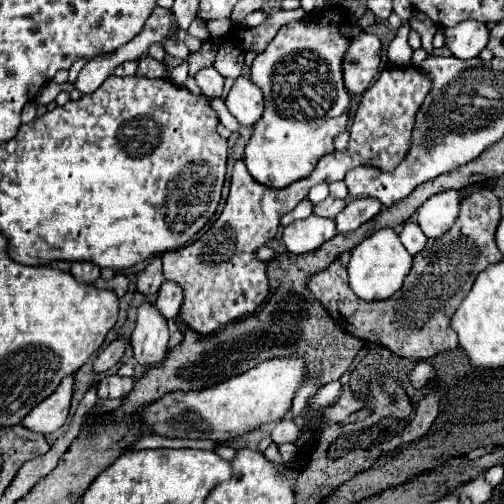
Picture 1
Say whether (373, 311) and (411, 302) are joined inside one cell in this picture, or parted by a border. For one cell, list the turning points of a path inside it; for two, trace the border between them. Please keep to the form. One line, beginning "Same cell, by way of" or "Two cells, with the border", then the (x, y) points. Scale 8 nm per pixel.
Same cell, by way of (392, 303)

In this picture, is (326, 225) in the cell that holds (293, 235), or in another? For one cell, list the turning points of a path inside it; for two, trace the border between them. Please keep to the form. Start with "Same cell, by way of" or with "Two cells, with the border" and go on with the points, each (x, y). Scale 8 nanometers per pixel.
Same cell, by way of (309, 228)

